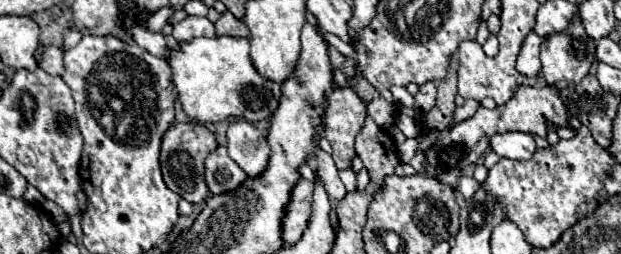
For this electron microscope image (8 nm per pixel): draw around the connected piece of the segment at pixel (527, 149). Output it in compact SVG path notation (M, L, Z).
M505 132L505 134L495 134L491 138L491 148L501 158L529 160L537 146L535 146L531 134L525 134L525 132Z

